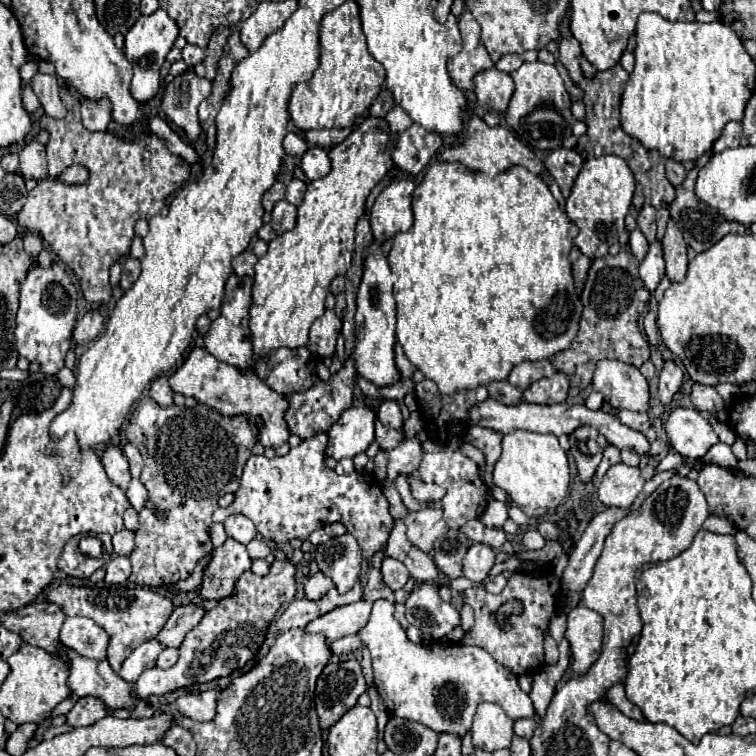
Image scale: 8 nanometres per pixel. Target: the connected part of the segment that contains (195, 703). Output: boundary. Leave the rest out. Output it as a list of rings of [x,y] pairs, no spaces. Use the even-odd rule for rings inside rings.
[[[206,690],[198,694],[184,694],[176,700],[176,708],[182,716],[188,716],[196,722],[208,722],[216,716],[216,702],[218,702],[220,690]]]

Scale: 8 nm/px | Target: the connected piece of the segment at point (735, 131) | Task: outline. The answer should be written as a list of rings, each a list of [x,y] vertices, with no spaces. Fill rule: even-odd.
[[[728,122],[722,136],[714,142],[712,146],[712,154],[716,152],[722,152],[724,148],[736,148],[740,146],[740,132],[742,132],[742,126],[740,122]]]

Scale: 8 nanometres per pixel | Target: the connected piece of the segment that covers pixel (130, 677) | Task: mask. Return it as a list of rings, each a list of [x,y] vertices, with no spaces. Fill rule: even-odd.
[[[156,638],[140,644],[140,646],[124,660],[122,670],[120,670],[118,674],[124,676],[126,682],[136,682],[144,670],[156,666],[156,658],[158,658],[158,654],[160,654],[162,650],[164,650],[164,648],[162,648],[162,644],[160,644]]]

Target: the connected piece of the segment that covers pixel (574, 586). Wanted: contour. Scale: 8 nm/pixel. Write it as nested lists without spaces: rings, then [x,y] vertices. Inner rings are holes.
[[[606,508],[592,518],[582,538],[574,546],[568,558],[568,566],[562,574],[562,590],[582,592],[586,582],[592,578],[594,564],[602,552],[606,536],[612,532],[612,526],[630,514],[630,508]]]

